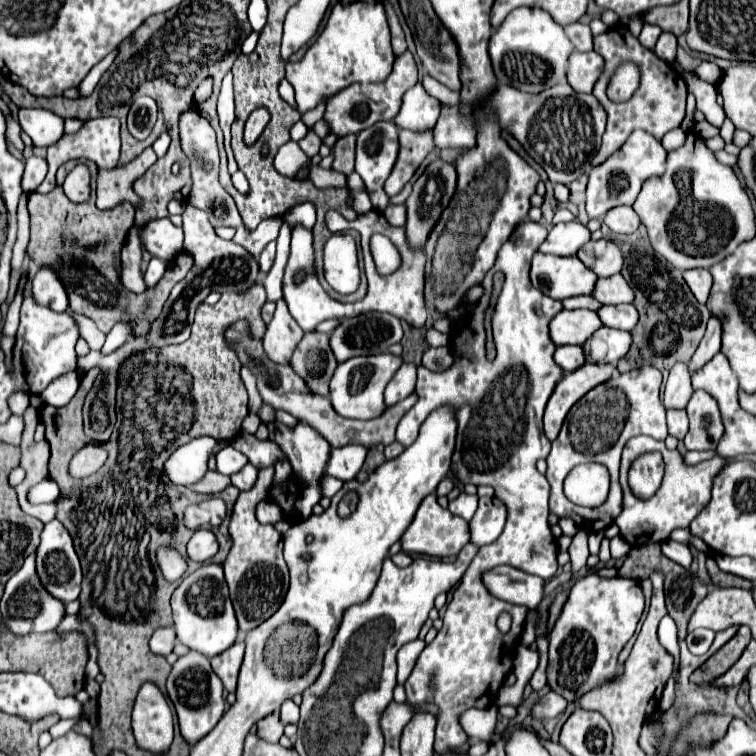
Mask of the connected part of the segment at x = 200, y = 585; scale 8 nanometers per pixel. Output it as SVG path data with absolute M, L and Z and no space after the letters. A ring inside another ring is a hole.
M203 564L193 574L185 576L171 596L173 620L177 630L177 640L191 650L197 650L209 658L225 652L237 640L237 618L229 598L229 588L223 578L223 568L219 564ZM195 610L215 610L215 616L199 616Z

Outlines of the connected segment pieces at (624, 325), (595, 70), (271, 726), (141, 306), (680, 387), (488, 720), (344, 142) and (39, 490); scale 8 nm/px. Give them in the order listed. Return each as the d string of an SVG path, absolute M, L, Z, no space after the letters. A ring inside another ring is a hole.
M617 304L617 306L603 306L601 310L597 310L601 322L609 328L617 328L617 330L633 330L637 326L637 310L633 308L633 304Z
M573 52L569 58L569 70L567 80L573 86L575 92L593 92L593 84L597 82L597 76L601 76L603 60L597 56L597 52Z
M273 712L257 722L257 736L261 736L261 740L265 742L279 742L279 738L283 736L283 724L279 720L279 712Z
M55 186L49 194L29 194L29 214L31 214L31 242L27 254L37 264L53 264L65 282L69 294L69 306L75 314L83 314L99 326L99 330L109 330L121 320L137 320L137 326L145 326L145 320L155 320L163 311L165 300L173 286L185 278L191 270L194 260L181 252L165 270L165 276L159 284L153 286L153 292L133 294L121 284L121 248L125 244L127 232L133 226L133 206L121 202L111 210L95 208L95 200L81 204L71 202L61 186ZM61 234L75 236L77 248L61 244Z
M679 362L669 372L665 392L663 392L663 406L683 410L687 406L691 394L693 394L693 388L691 388L691 376L689 376L687 364Z
M493 704L491 708L485 708L485 710L477 710L477 708L467 710L461 716L461 726L473 740L489 742L497 726L497 706Z
M349 134L349 136L341 136L335 146L331 148L333 154L333 170L349 176L351 172L355 172L355 142L357 136Z
M47 478L47 480L43 480L41 484L37 484L29 490L29 500L35 502L35 504L37 502L53 502L53 500L59 498L59 494L61 494L61 490L59 490L57 482Z

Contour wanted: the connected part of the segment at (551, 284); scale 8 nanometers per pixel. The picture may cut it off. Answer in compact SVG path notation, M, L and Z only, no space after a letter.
M537 252L531 264L531 282L543 294L565 300L571 296L591 294L597 274L589 272L577 256L553 256Z

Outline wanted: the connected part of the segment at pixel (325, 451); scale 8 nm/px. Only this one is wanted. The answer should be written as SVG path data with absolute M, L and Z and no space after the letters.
M275 422L275 424L269 424L269 438L279 444L279 448L287 454L287 458L289 458L289 462L291 462L291 466L293 466L295 476L299 476L299 478L305 482L303 496L297 500L295 506L297 506L299 516L307 518L307 516L311 514L313 506L319 504L319 500L323 498L323 496L321 496L321 490L317 488L317 480L321 480L321 476L325 474L325 464L329 462L329 450L331 450L331 446L329 446L327 440L323 440L321 434L317 434L317 432L315 432L309 424L305 424L305 422L299 422L293 430L289 430L287 426L277 424L277 422Z

